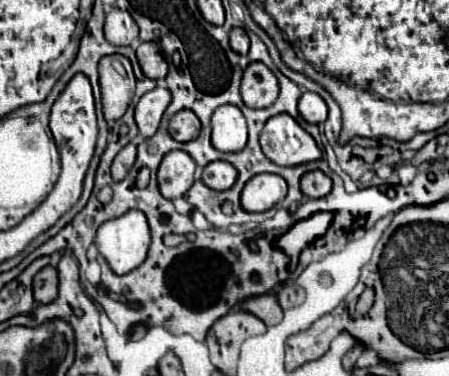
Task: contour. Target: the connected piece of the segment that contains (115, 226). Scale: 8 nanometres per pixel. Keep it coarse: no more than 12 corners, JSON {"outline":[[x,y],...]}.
{"outline":[[146,215],[102,223],[94,243],[116,275],[144,263]]}

